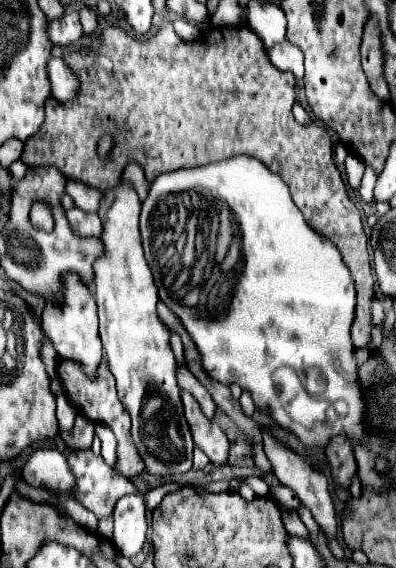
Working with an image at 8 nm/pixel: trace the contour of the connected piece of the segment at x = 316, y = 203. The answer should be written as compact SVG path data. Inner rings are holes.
M171 23L163 25L163 27L157 31L157 35L149 37L147 41L131 39L131 37L125 35L119 27L109 27L109 29L105 29L105 31L101 33L99 39L95 39L95 41L91 43L91 47L85 47L85 49L81 49L81 51L77 51L77 53L71 53L71 55L65 55L65 61L67 61L69 67L79 75L79 79L81 79L81 93L79 93L77 99L73 99L73 101L69 101L69 103L59 103L59 101L53 99L53 97L47 99L47 103L45 103L45 123L43 123L43 127L39 129L37 135L31 135L31 139L25 141L25 151L23 151L23 155L21 155L21 159L23 159L29 167L53 165L53 167L57 167L67 179L83 181L83 183L87 183L87 185L91 185L91 187L97 187L97 189L105 191L105 189L111 189L111 185L113 185L111 179L115 177L115 165L117 165L117 167L123 167L123 165L129 163L129 161L139 163L139 165L143 167L143 171L145 171L145 177L147 177L149 181L153 181L159 173L165 173L165 171L171 171L171 169L179 169L179 167L203 165L203 163L227 159L227 157L231 157L231 155L241 155L241 153L245 153L245 155L253 155L253 157L261 159L267 167L271 167L271 171L273 171L275 175L279 175L279 177L287 183L287 187L289 187L289 191L291 191L291 197L293 197L293 203L301 209L307 225L309 225L315 233L319 233L321 237L325 237L325 239L329 239L331 243L335 243L335 247L339 249L343 261L347 263L347 267L349 267L349 271L351 271L351 277L353 277L355 289L357 289L355 321L353 321L353 325L351 325L353 345L355 345L357 349L359 349L359 347L375 349L375 347L371 345L371 309L369 309L369 301L371 301L371 297L373 297L373 283L375 283L375 281L373 281L373 277L371 277L371 265L369 265L369 253L367 253L367 237L365 237L365 231L363 231L363 225L361 225L361 213L359 213L359 209L355 207L355 203L349 199L347 189L345 189L345 183L343 183L343 179L341 179L341 173L339 173L339 169L337 169L335 163L333 163L333 145L331 145L329 133L327 133L321 125L301 125L301 123L295 121L293 113L289 111L289 109L293 107L293 101L295 101L295 77L293 77L291 71L281 71L281 69L277 69L275 65L271 65L271 59L269 59L269 55L267 55L267 49L265 49L263 41L257 37L257 33L255 33L253 29L249 29L247 25L243 25L243 27L215 27L215 29L211 29L209 33L201 35L199 39L187 43L187 41L183 41L183 39L175 33L175 29L173 29ZM103 135L109 135L109 137L113 139L113 147L111 147L111 151L109 151L107 157L93 155L93 153L83 153L83 149L95 149L97 143L99 143L99 139L101 139Z

